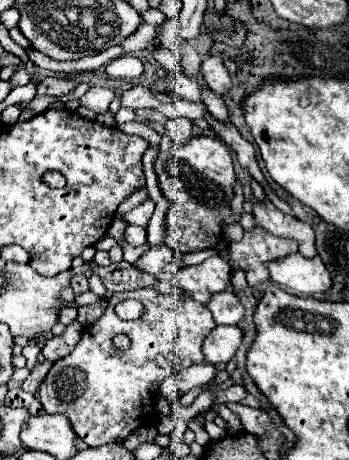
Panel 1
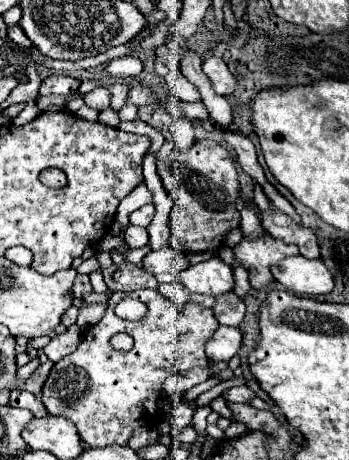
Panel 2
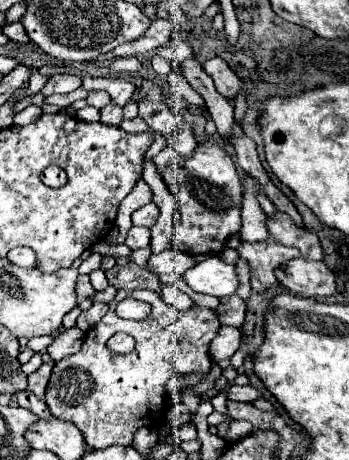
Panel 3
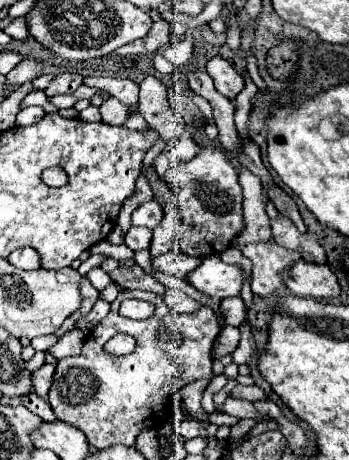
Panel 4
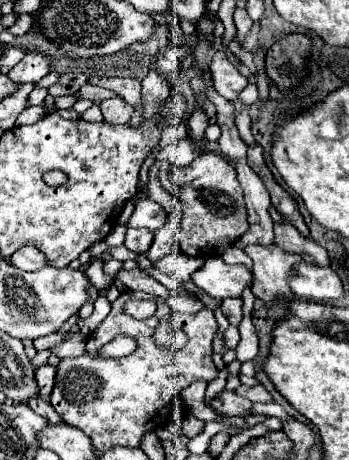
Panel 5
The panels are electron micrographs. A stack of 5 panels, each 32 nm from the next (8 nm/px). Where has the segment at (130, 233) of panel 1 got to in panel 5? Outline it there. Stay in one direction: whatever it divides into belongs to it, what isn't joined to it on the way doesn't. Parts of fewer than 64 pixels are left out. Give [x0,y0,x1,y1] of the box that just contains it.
[124,228,152,254]

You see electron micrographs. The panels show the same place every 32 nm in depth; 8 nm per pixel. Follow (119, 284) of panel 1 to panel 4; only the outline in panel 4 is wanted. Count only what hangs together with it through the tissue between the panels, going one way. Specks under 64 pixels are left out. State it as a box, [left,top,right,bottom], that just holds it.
[110,266,164,296]

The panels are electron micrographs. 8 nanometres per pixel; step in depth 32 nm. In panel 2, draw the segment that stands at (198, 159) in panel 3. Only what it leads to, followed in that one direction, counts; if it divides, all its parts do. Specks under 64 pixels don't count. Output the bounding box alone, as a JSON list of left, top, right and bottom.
[156,138,240,254]

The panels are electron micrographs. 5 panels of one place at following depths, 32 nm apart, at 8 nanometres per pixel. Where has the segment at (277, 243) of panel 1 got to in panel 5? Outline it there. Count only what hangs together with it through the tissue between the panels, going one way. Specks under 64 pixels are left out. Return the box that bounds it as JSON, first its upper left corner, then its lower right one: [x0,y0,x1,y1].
[244,244,302,302]

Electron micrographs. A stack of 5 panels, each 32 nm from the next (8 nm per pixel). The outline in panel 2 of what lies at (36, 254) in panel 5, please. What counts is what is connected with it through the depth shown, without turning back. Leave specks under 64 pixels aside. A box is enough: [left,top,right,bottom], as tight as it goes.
[4,246,32,266]

